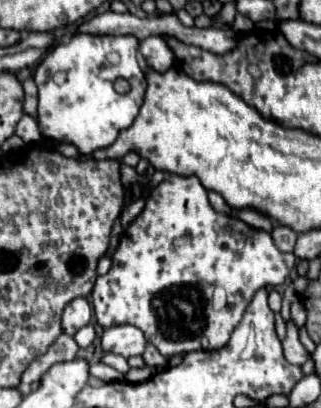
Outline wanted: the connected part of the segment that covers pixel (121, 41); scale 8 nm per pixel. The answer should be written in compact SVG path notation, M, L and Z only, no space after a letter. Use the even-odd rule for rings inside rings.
M77 34L69 42L57 44L35 72L35 84L39 88L37 122L41 134L75 144L83 158L89 158L93 150L111 146L119 132L133 124L143 104L147 82L137 60L137 44L139 40L135 36L91 34ZM117 78L125 78L131 84L127 94L115 92L113 82Z

